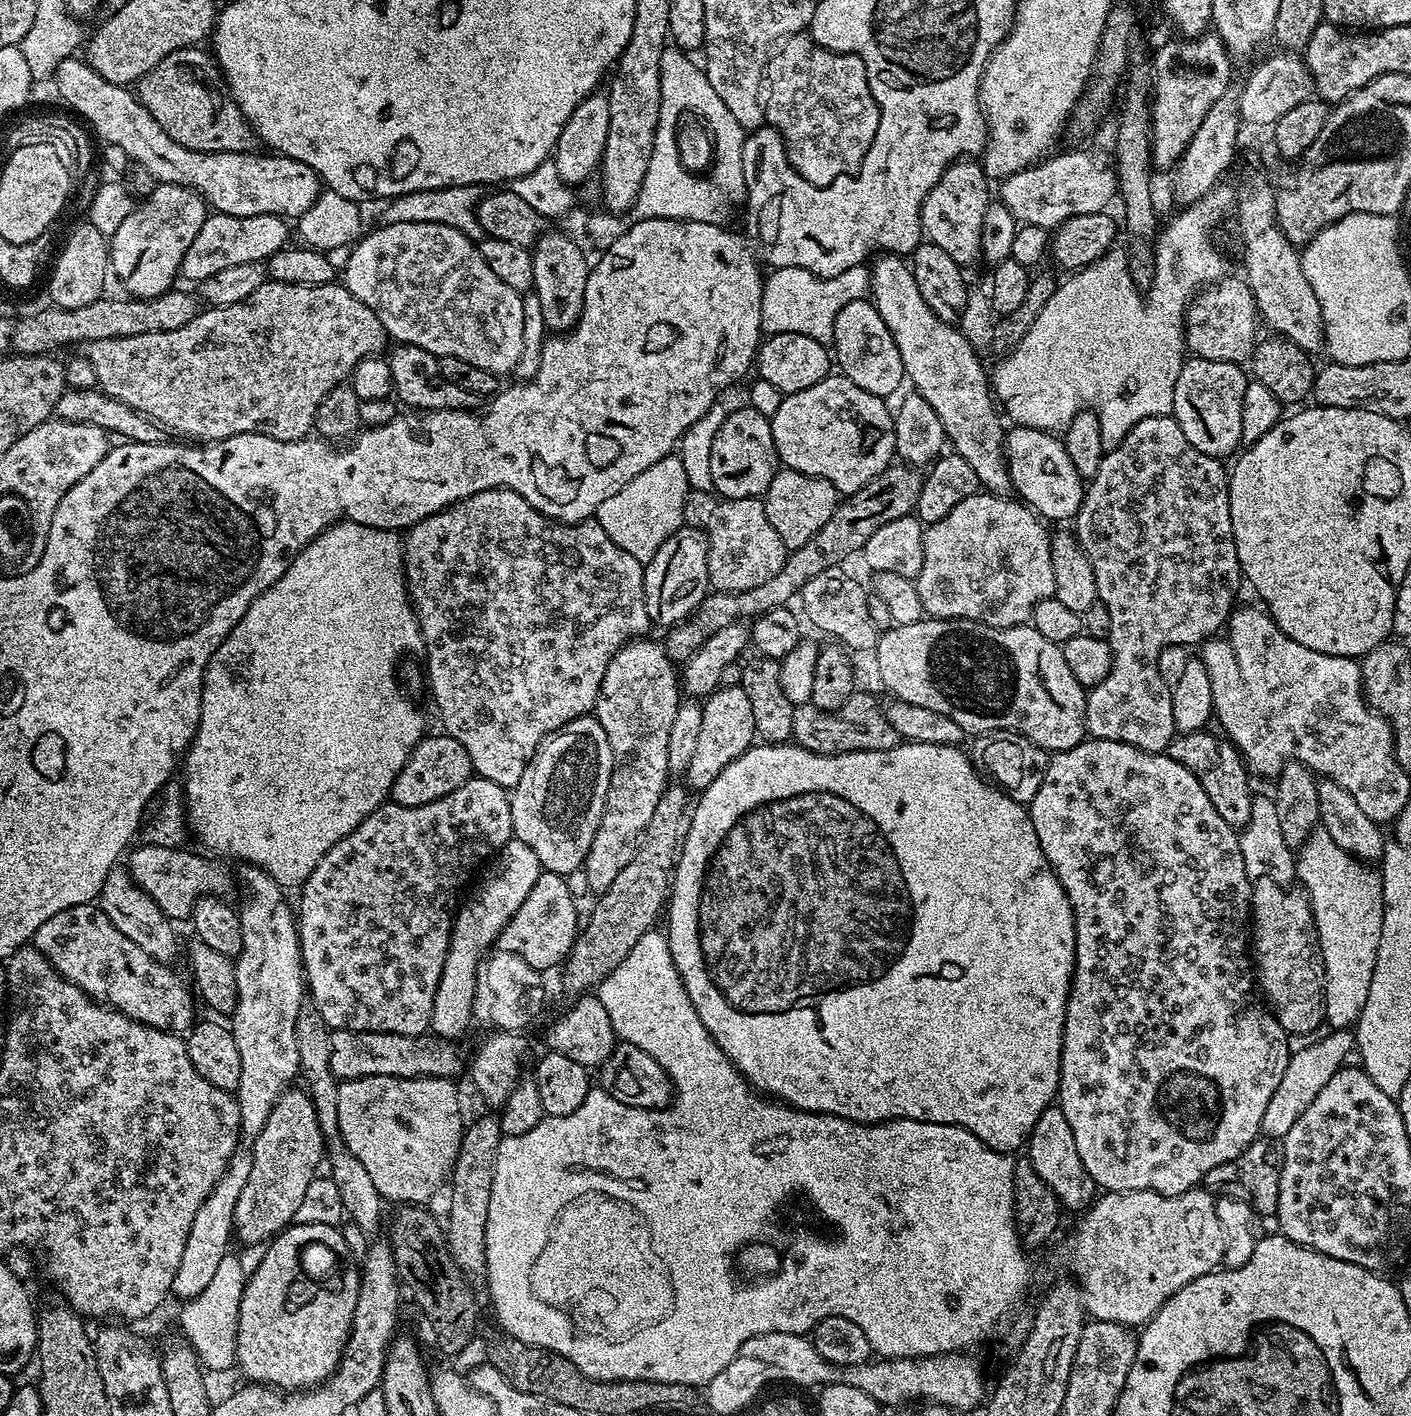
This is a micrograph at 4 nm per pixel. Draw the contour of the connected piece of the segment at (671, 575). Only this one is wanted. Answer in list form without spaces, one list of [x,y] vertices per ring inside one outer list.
[[[703,527],[679,528],[662,546],[658,554],[647,561],[644,570],[646,614],[653,625],[671,626],[687,620],[700,607],[710,591],[708,583],[708,538]]]

